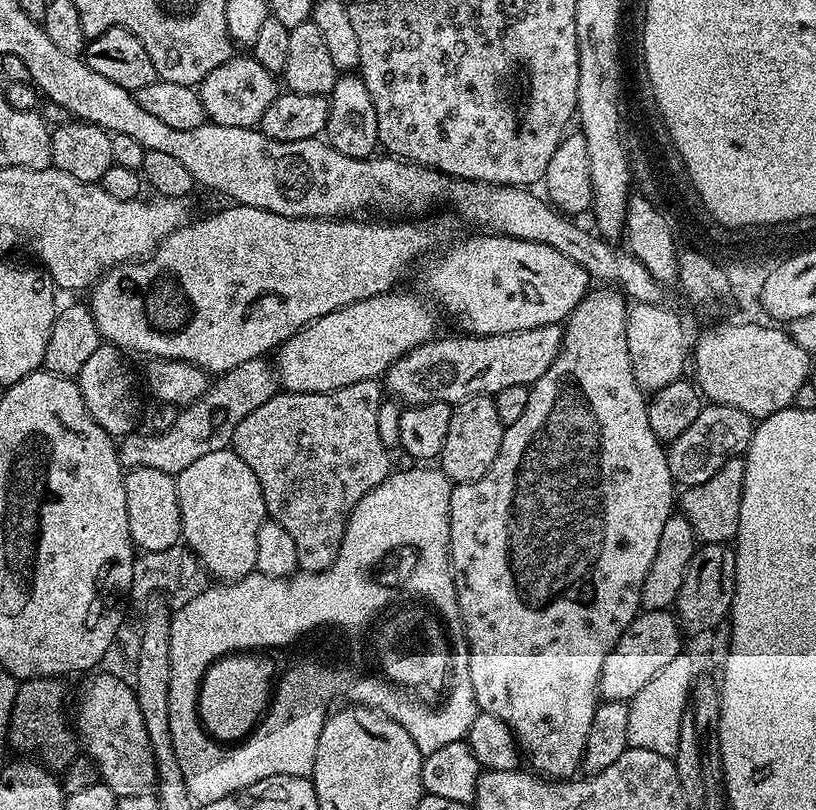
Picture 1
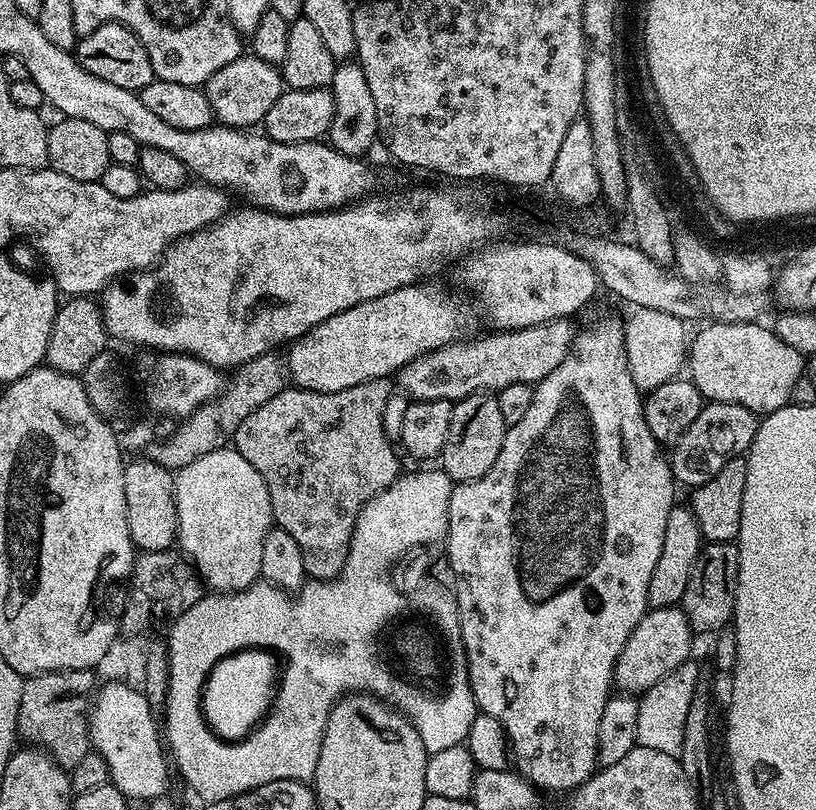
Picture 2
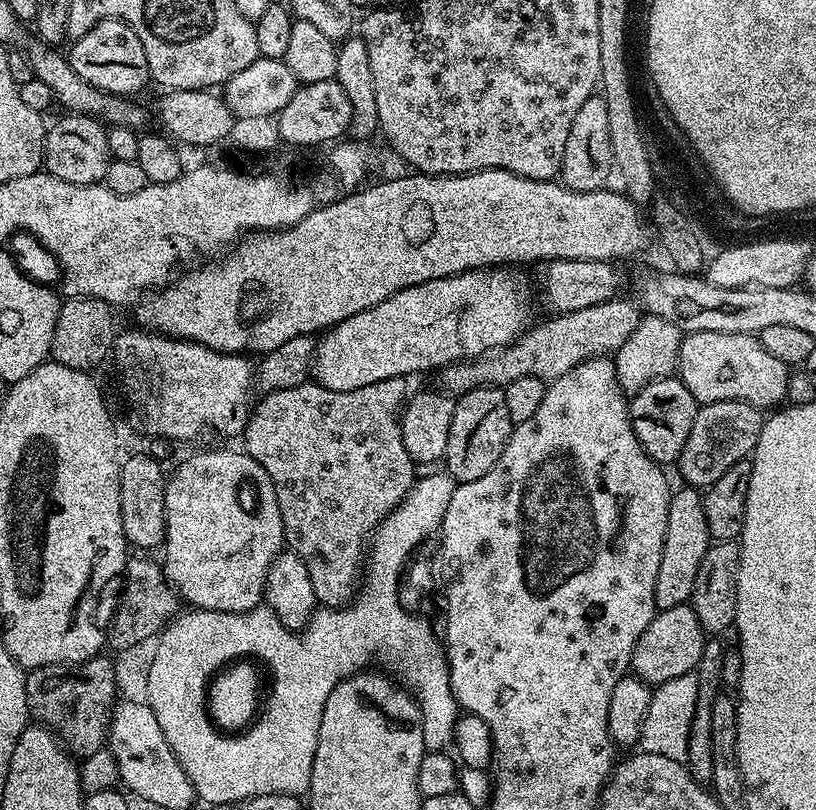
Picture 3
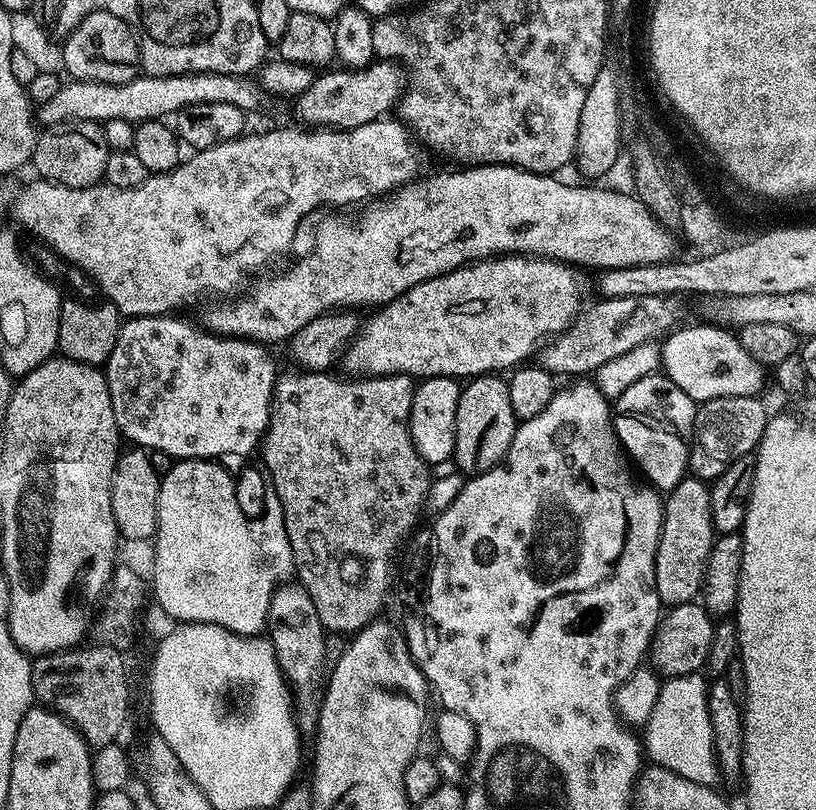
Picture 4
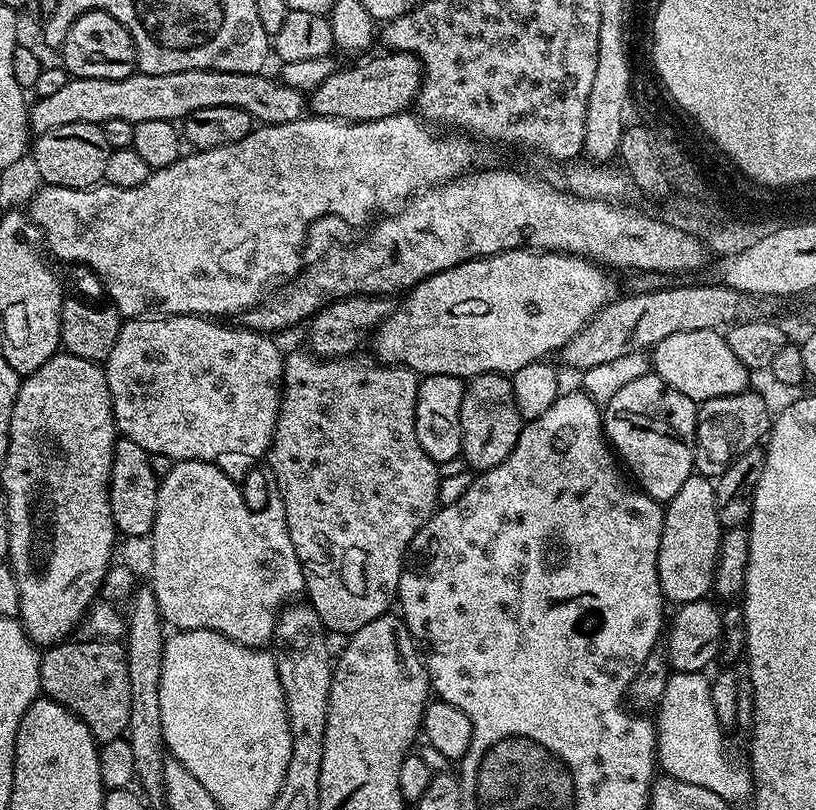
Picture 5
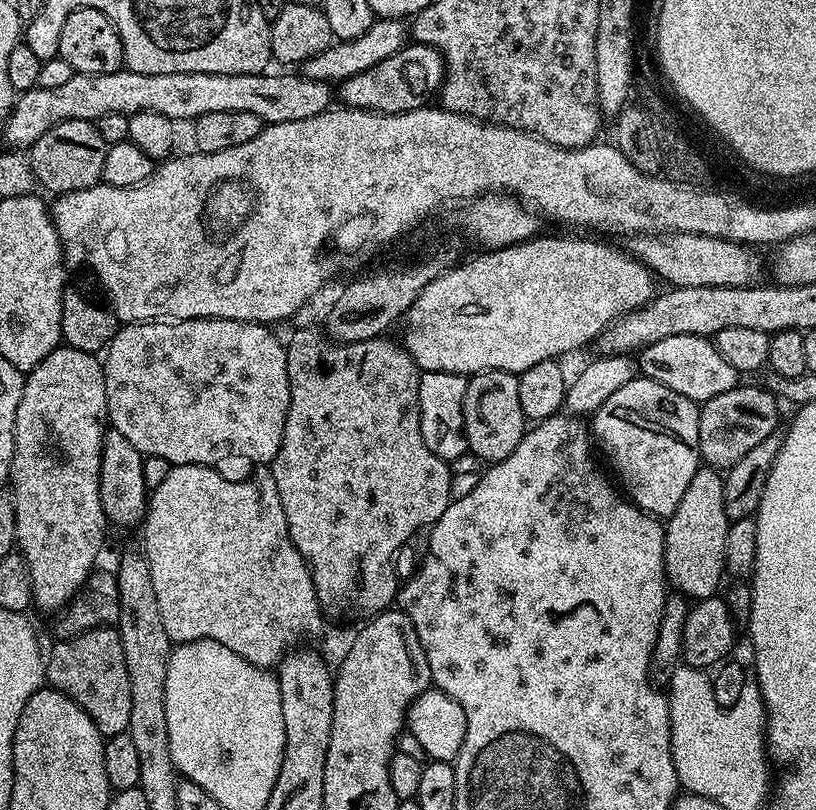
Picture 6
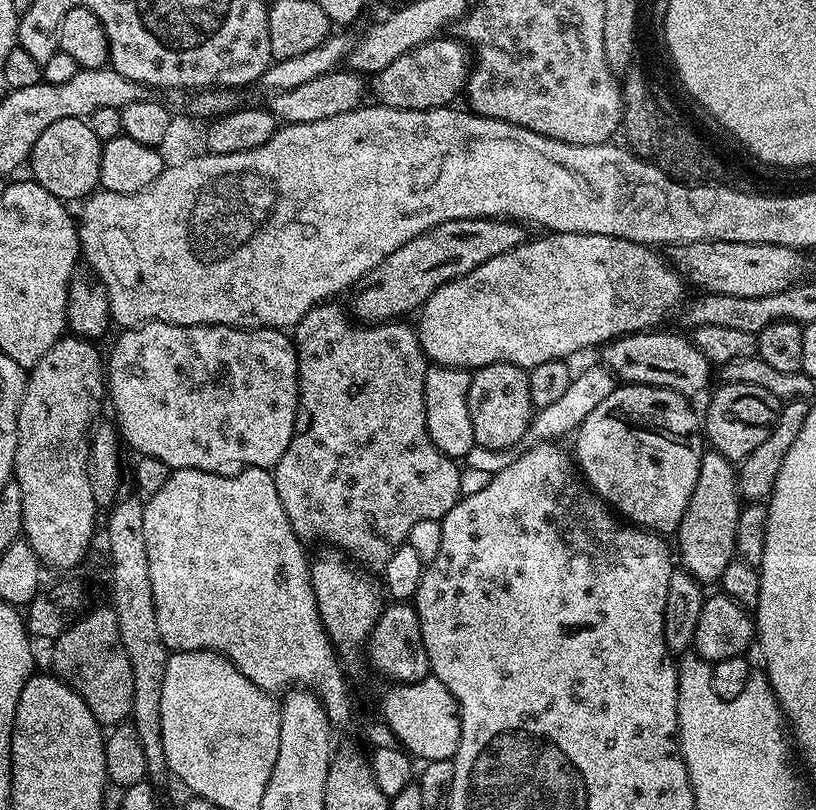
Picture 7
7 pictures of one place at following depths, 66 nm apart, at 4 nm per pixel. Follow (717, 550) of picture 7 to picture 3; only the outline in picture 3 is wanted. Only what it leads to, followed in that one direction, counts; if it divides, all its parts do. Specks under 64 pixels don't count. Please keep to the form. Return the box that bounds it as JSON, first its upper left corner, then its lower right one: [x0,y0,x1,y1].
[654,486,709,609]

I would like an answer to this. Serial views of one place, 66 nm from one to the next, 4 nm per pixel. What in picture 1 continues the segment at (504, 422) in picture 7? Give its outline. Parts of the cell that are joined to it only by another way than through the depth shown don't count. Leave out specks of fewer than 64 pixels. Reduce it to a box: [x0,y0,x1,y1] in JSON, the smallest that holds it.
[438,396,505,485]

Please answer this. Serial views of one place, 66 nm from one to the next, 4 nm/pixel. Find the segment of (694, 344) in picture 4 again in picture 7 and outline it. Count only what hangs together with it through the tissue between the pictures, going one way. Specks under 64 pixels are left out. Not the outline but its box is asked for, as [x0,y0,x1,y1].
[603,330,714,397]

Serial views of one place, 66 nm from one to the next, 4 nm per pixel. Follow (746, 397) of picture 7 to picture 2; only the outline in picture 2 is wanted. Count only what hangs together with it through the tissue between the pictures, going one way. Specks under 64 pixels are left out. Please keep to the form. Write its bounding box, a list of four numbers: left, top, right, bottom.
[671,403,757,490]

